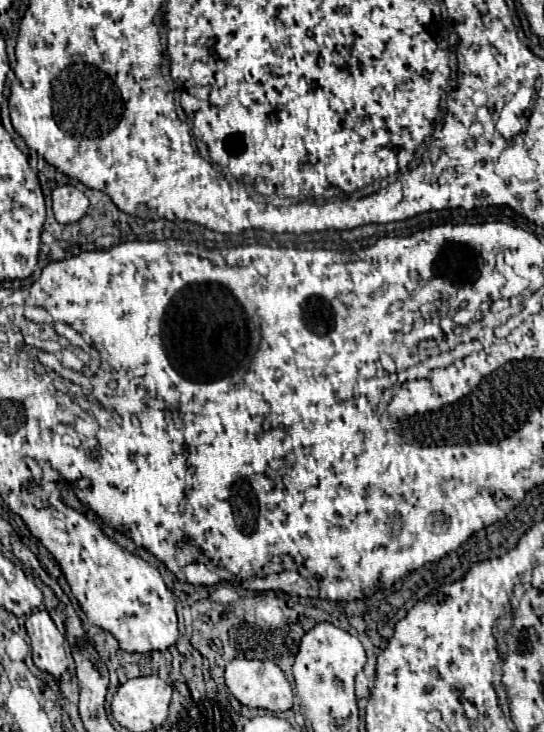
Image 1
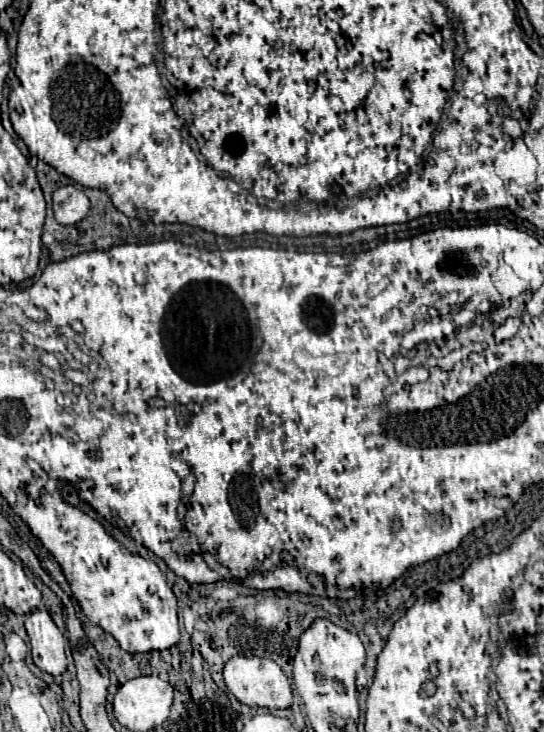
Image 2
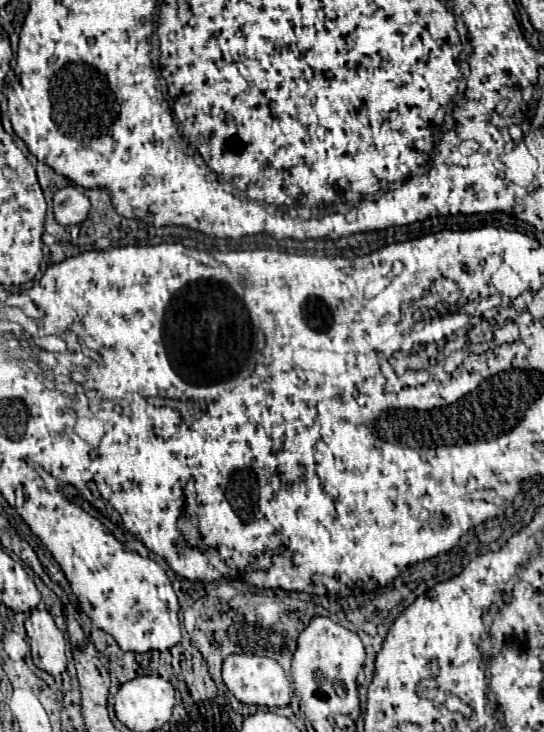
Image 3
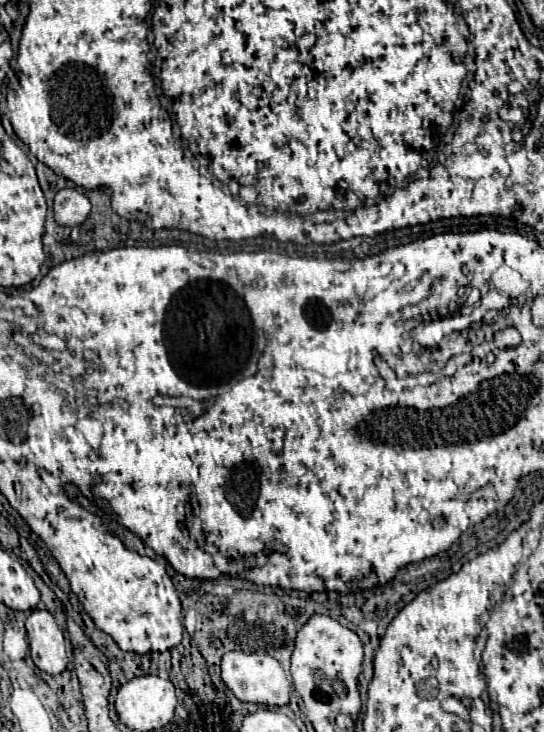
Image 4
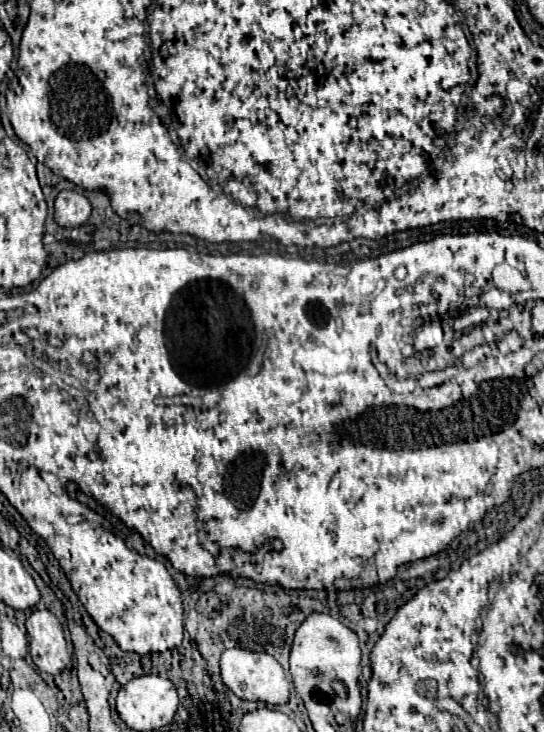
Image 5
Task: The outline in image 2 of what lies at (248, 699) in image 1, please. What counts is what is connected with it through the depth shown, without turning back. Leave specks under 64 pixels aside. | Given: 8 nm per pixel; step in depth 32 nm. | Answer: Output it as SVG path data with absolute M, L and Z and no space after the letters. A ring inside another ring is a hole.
M234 656L224 666L224 682L228 690L246 706L252 708L268 708L268 710L282 710L292 706L292 686L282 672L282 668L270 658L246 658Z

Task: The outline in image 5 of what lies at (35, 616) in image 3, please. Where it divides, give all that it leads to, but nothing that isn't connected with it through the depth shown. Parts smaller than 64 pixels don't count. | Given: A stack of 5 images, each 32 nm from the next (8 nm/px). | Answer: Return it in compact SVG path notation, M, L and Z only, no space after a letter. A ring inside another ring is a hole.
M34 608L25 622L30 640L30 654L40 672L60 674L68 664L70 656L66 650L64 630L50 610Z

